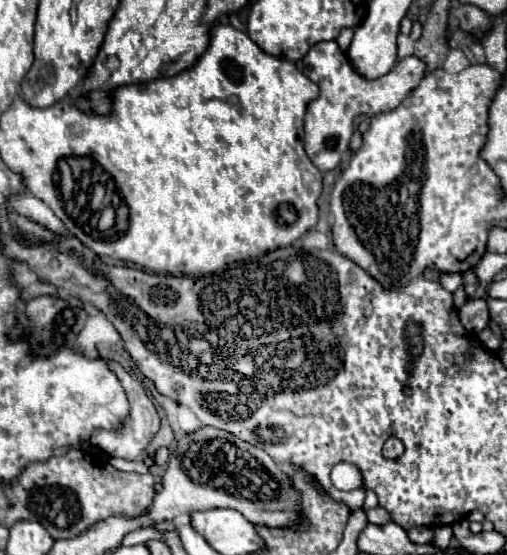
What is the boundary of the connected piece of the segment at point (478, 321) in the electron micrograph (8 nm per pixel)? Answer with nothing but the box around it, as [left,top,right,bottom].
[459,298,489,334]

